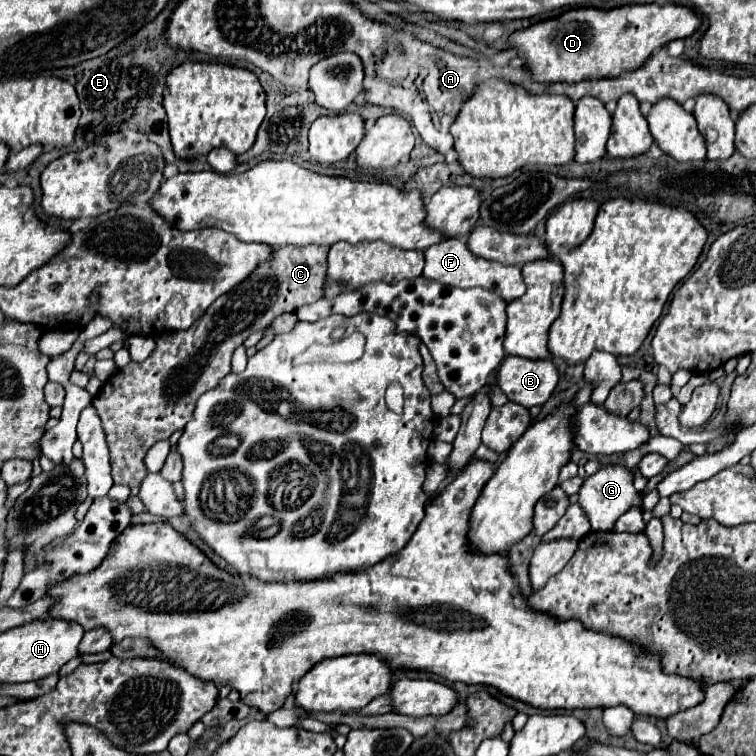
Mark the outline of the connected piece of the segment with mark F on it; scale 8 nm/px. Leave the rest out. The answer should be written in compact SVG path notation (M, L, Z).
M448 238L448 240L442 240L442 242L426 248L424 258L426 258L426 264L424 264L422 276L428 278L428 280L458 286L458 288L480 286L480 288L486 288L486 290L492 290L492 292L500 294L506 302L512 302L526 292L526 286L524 286L524 280L522 280L522 274L520 274L518 266L504 266L500 262L478 258L468 250L466 242L460 240L460 238Z

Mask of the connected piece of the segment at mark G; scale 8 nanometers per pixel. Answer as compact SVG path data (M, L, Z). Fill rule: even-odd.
M604 464L600 466L600 470L592 476L588 476L584 480L584 484L580 486L578 492L578 504L582 506L582 510L586 512L592 530L612 530L614 522L630 508L630 506L640 506L640 494L634 490L632 486L632 472L626 470L624 466L616 466L616 464Z

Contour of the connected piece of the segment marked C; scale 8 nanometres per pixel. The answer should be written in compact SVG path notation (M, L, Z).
M314 244L276 248L272 262L262 262L252 278L220 296L188 330L158 336L158 346L150 358L116 370L102 384L92 406L106 432L114 484L124 484L128 488L140 486L146 476L142 460L148 448L158 440L168 440L172 432L188 424L196 400L230 372L232 352L242 346L252 332L268 328L270 322L284 312L294 312L322 298L326 254L328 246Z

